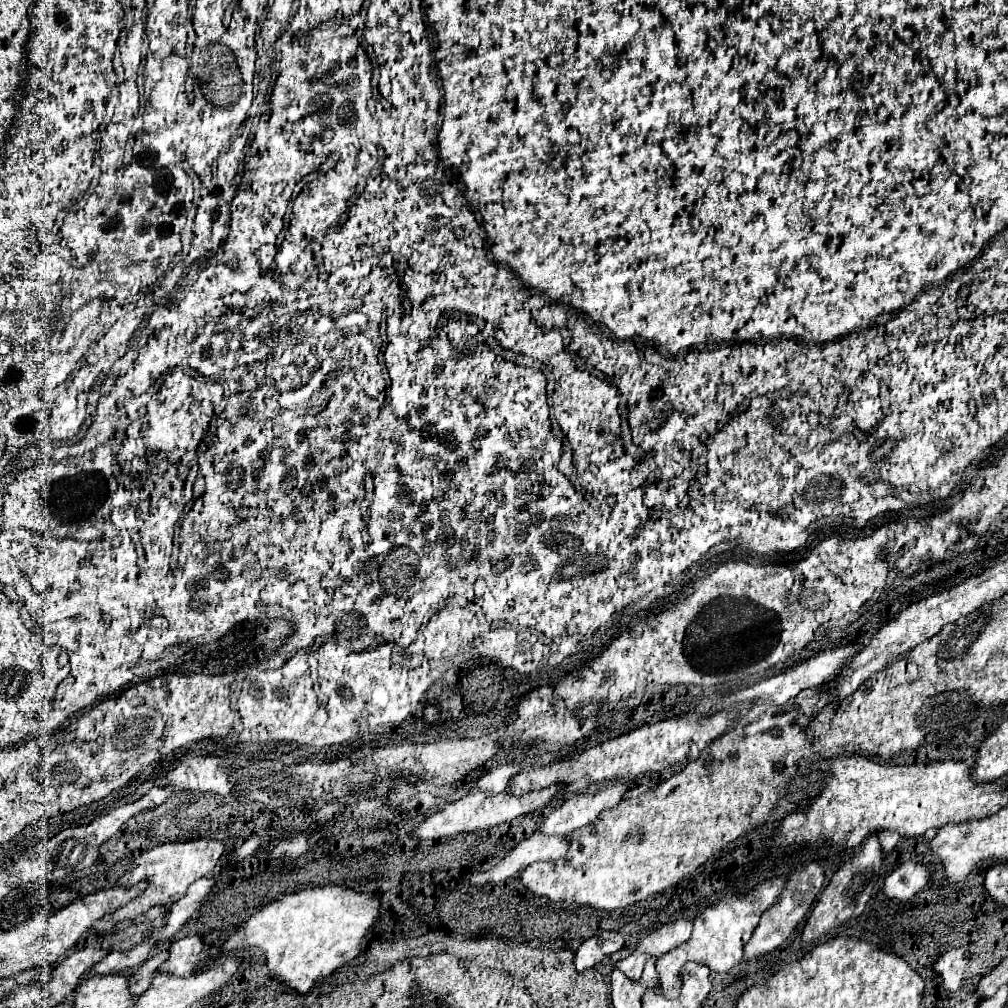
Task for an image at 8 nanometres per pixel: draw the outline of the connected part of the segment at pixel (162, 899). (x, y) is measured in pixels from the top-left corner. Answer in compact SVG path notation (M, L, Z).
M202 837L202 839L184 841L184 843L164 843L164 845L160 845L160 847L154 847L154 849L150 849L150 851L142 853L142 855L134 861L134 865L132 865L132 869L130 869L130 877L128 877L128 881L126 881L124 885L126 885L126 887L132 887L134 883L148 881L148 883L150 883L148 889L146 889L142 895L138 895L138 897L132 899L123 908L111 915L105 915L103 920L112 919L114 924L117 924L124 919L136 919L136 917L140 916L142 911L148 911L148 909L150 909L152 905L156 905L156 903L172 905L174 901L178 901L178 899L182 899L182 897L186 895L188 887L190 887L196 879L200 879L200 877L212 873L212 869L216 867L218 859L222 857L222 853L224 853L224 845L222 845L220 841L216 841L216 839L204 839L204 837Z

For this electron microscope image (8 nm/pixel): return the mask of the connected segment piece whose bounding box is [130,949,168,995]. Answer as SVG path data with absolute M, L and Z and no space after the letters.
M160 951L156 953L154 957L150 957L132 977L130 977L130 989L134 991L134 995L142 995L150 985L152 985L152 979L156 975L160 975L160 965L168 959L168 951Z

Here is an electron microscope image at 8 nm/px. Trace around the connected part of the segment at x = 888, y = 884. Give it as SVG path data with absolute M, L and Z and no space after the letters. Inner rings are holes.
M908 861L884 881L884 893L896 899L912 899L930 881L930 867L922 861Z

